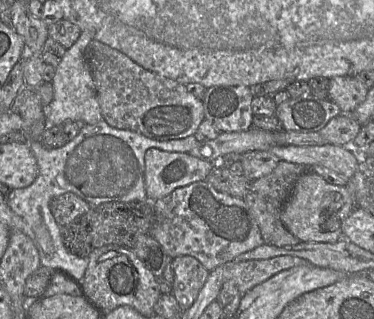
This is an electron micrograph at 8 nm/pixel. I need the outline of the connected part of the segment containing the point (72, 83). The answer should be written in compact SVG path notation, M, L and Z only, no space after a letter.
M81 31L77 41L68 49L57 65L52 85L54 97L45 108L47 127L62 125L67 120L75 120L82 124L96 124L103 119L100 104L94 87L93 77L85 59L85 51L93 40L91 33Z

